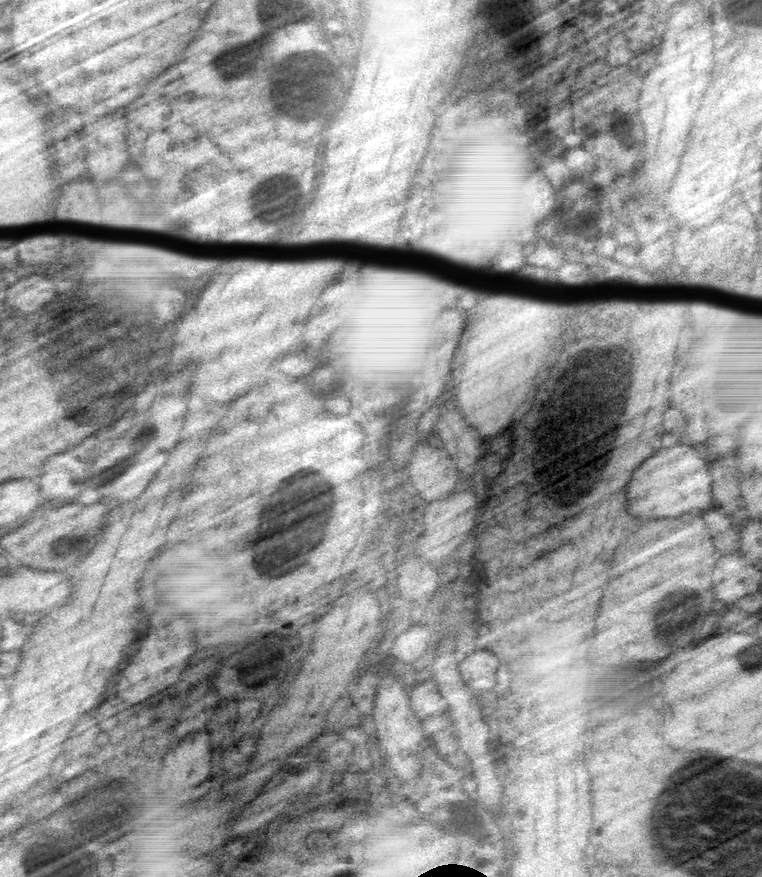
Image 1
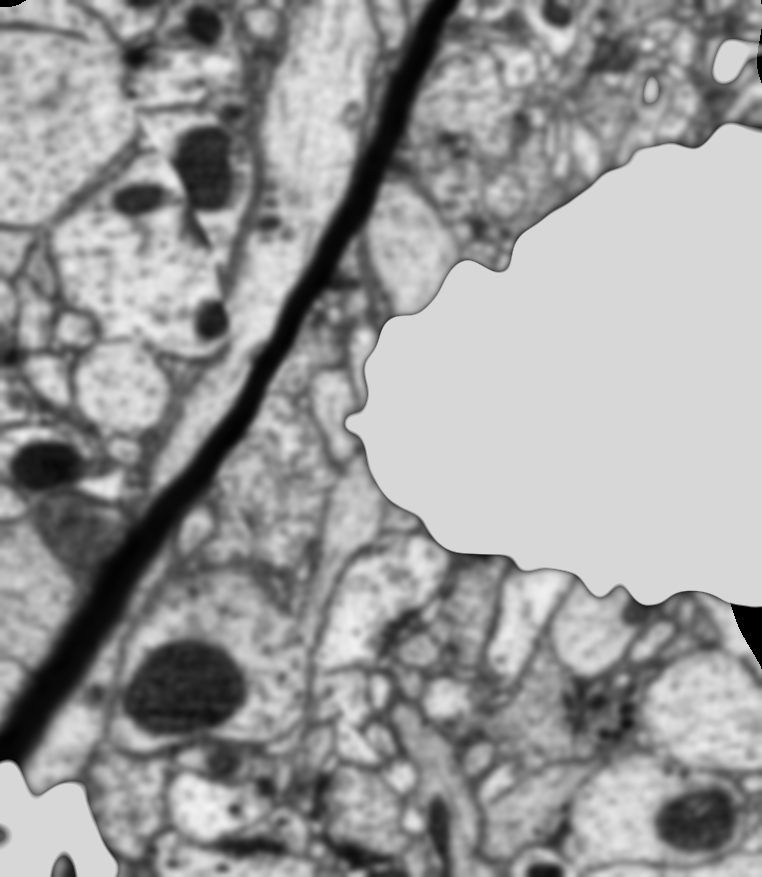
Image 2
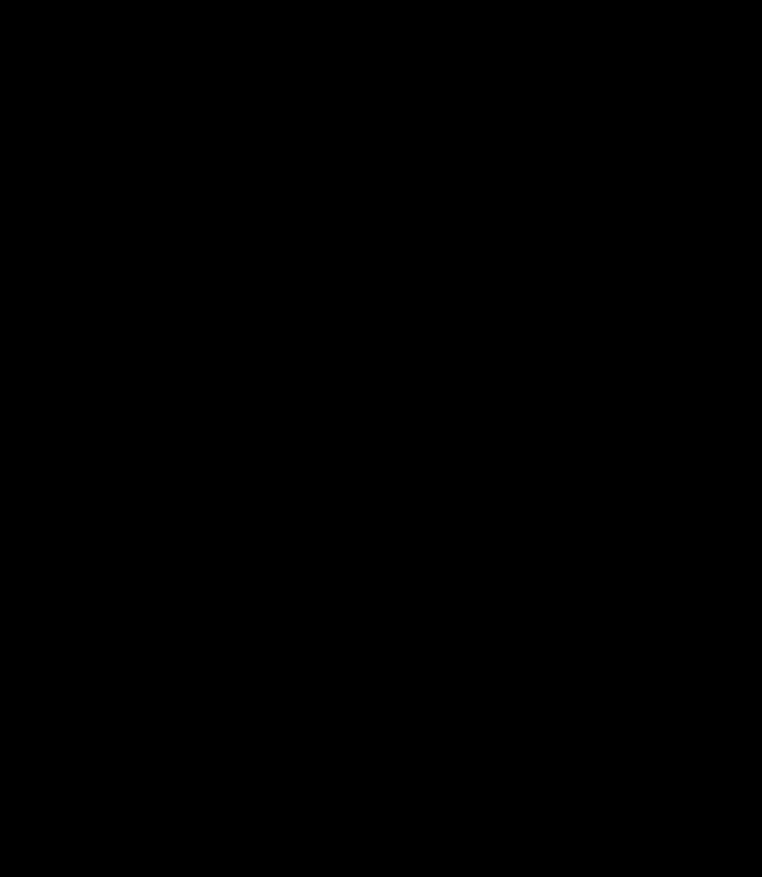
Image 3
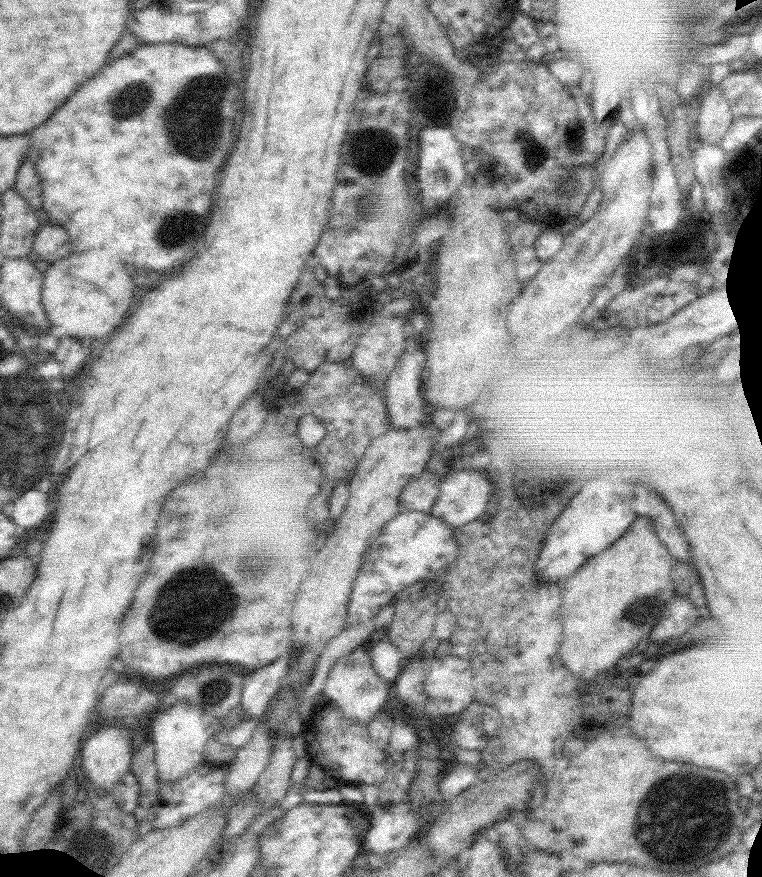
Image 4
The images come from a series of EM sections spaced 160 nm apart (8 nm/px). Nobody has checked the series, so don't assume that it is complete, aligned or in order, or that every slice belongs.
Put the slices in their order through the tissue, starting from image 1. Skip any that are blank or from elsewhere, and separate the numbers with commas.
1, 4, 2

